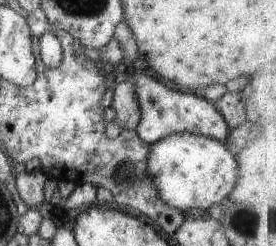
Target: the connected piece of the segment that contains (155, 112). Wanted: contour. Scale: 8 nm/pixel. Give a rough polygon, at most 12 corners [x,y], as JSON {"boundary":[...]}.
{"boundary":[[130,71],[151,144],[175,133],[240,138],[214,103]]}

